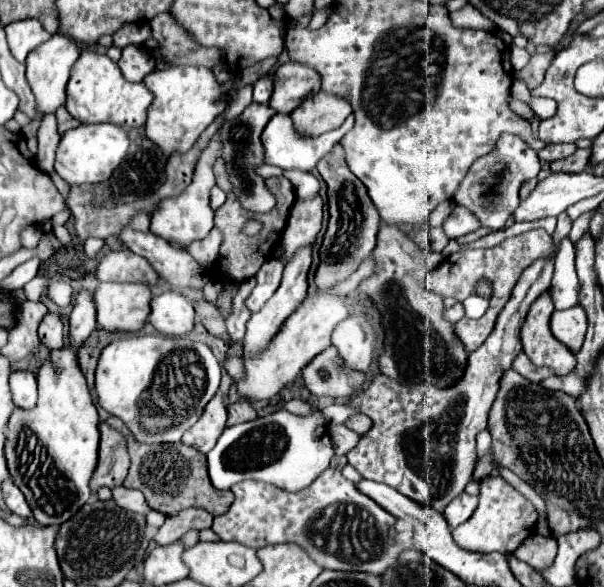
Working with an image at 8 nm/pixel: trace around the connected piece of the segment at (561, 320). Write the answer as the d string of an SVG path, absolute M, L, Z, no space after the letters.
M581 306L569 310L555 310L551 316L551 332L573 354L577 354L577 350L581 350L585 342L585 332L587 332L585 310L581 310Z

